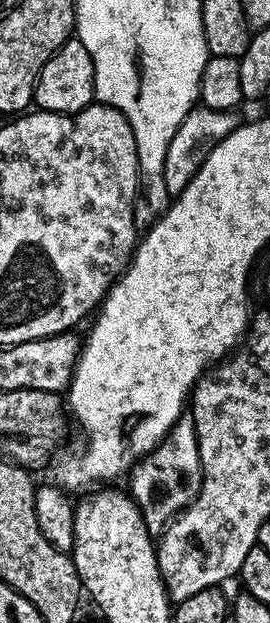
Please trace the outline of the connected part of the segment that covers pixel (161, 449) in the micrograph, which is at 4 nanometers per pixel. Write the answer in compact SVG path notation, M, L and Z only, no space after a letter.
M182 415L174 423L174 427L165 435L164 440L157 445L154 451L150 451L143 460L137 462L130 470L132 477L132 490L130 496L140 509L141 515L148 523L149 530L160 531L165 528L177 513L187 509L200 490L200 456L198 455L198 439L196 428L191 416Z

